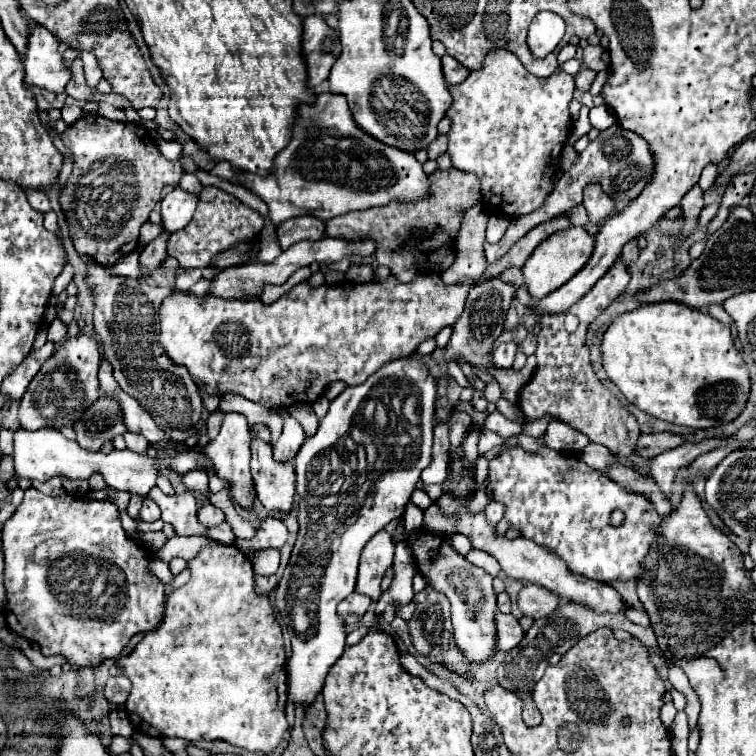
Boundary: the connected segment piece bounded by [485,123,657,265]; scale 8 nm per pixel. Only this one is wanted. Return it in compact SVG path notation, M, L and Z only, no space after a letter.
M619 123L611 125L609 129L601 131L599 137L595 141L589 143L589 147L579 155L579 161L561 175L561 179L555 183L555 189L549 197L549 201L545 201L545 205L541 209L537 209L537 213L529 213L527 217L519 217L513 219L511 225L507 227L503 239L495 245L485 243L485 255L487 255L487 263L493 265L497 263L497 259L501 259L525 233L529 233L535 225L549 221L551 217L559 215L559 213L567 213L571 207L579 205L583 199L583 189L587 183L601 183L603 191L613 199L613 201L621 201L621 203L629 203L633 199L637 199L641 195L641 191L645 189L645 185L651 183L653 179L653 171L655 171L655 157L653 151L649 147L649 141L645 141L643 137L639 137L637 133L631 133L627 129L623 129Z

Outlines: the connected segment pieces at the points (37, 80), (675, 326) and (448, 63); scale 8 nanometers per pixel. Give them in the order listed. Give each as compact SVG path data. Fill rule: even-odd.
M39 23L29 25L29 37L25 53L21 55L25 69L25 83L41 89L63 93L71 73L63 65L59 41Z
M677 301L645 303L629 313L621 313L603 333L601 363L607 377L621 389L629 403L657 419L693 429L707 429L735 419L751 387L747 365L733 345L731 331L717 319Z
M443 55L443 57L441 57L441 63L443 63L445 81L447 81L449 85L461 83L461 81L469 75L469 69L465 69L465 67L459 65L457 61L453 61L453 57L449 57L449 55Z

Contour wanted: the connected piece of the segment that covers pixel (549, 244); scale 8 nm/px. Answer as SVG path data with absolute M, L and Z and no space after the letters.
M569 227L565 231L557 231L551 237L547 237L527 259L523 265L523 277L525 287L533 299L545 297L545 293L553 293L553 289L559 289L585 261L589 259L589 253L593 251L593 235L585 233L585 227Z

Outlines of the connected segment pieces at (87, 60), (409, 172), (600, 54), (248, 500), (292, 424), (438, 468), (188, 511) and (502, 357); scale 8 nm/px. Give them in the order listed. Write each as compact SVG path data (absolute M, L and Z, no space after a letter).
M83 53L81 59L85 63L85 81L87 81L87 87L91 91L97 91L97 85L103 79L103 73L99 71L99 65L97 65L97 61L93 61L91 53Z
M319 93L313 97L311 103L297 105L295 123L291 127L291 141L273 159L273 171L269 171L265 177L249 171L235 171L235 177L245 189L249 189L253 195L261 197L267 203L269 217L275 227L291 217L299 217L307 213L323 221L329 221L331 217L349 211L369 209L373 205L387 205L393 199L417 201L429 191L427 173L423 171L415 155L401 151L397 147L389 147L379 139L371 137L369 133L365 133L355 123L345 95L337 95L337 93Z
M587 45L583 49L583 63L591 69L591 71L603 71L609 67L609 53L607 49L603 49L601 45L593 47L593 45Z
M217 409L215 413L223 415L219 435L205 446L197 443L193 447L207 453L213 459L217 475L231 483L233 501L237 505L241 505L243 509L249 509L255 501L255 489L253 489L253 479L251 479L251 473L249 473L249 425L247 425L247 419L241 413L231 413L231 411L221 411L221 409Z
M279 409L277 413L283 419L283 433L281 433L279 441L273 443L273 455L281 461L291 461L297 455L303 441L307 439L307 435L305 435L303 427L299 425L299 421L295 417L291 417L285 409Z
M439 423L433 435L431 463L423 469L421 481L425 485L443 485L449 477L449 425Z
M153 487L147 497L161 507L161 519L171 523L177 535L205 535L207 527L197 521L197 499L191 493L169 497L159 487Z
M511 341L511 343L501 343L499 347L495 347L493 351L493 365L497 369L509 369L513 365L513 357L515 357L515 351L517 351L517 345Z

